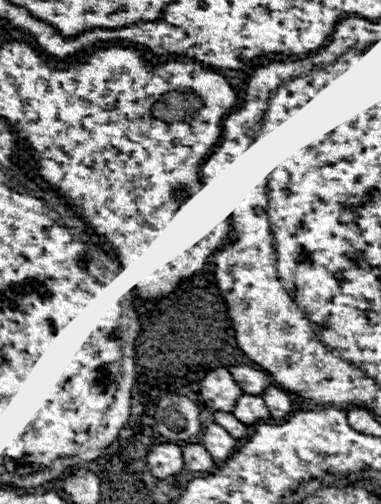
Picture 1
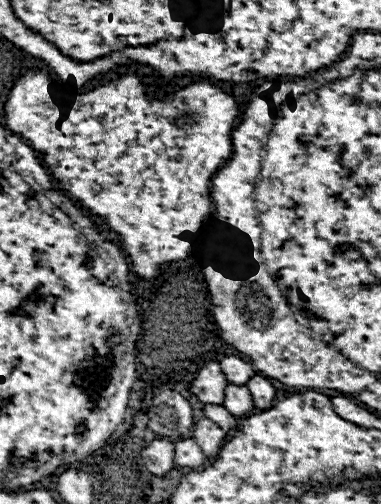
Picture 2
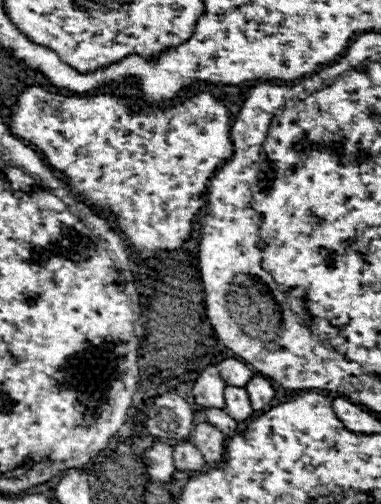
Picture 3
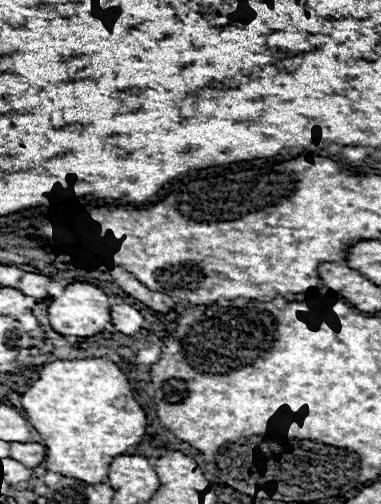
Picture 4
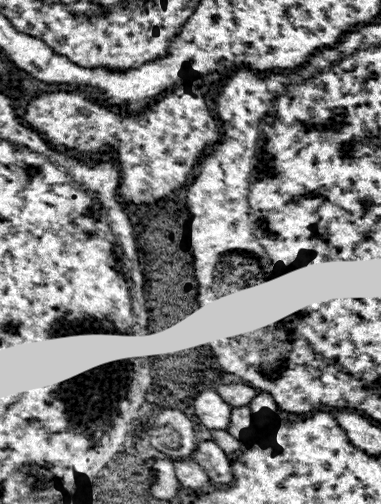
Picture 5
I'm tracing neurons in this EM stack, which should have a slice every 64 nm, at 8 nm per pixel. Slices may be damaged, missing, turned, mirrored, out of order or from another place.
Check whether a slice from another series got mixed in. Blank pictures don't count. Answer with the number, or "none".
4

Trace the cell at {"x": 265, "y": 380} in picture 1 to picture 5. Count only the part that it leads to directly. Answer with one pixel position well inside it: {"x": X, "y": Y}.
{"x": 240, "y": 394}

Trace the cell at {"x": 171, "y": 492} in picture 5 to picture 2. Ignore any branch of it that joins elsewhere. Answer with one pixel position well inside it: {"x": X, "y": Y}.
{"x": 158, "y": 458}

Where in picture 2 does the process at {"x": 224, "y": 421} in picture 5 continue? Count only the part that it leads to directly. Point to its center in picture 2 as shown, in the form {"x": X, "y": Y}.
{"x": 210, "y": 384}

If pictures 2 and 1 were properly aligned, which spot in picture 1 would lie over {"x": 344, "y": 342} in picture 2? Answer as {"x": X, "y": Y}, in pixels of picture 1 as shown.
{"x": 361, "y": 360}

